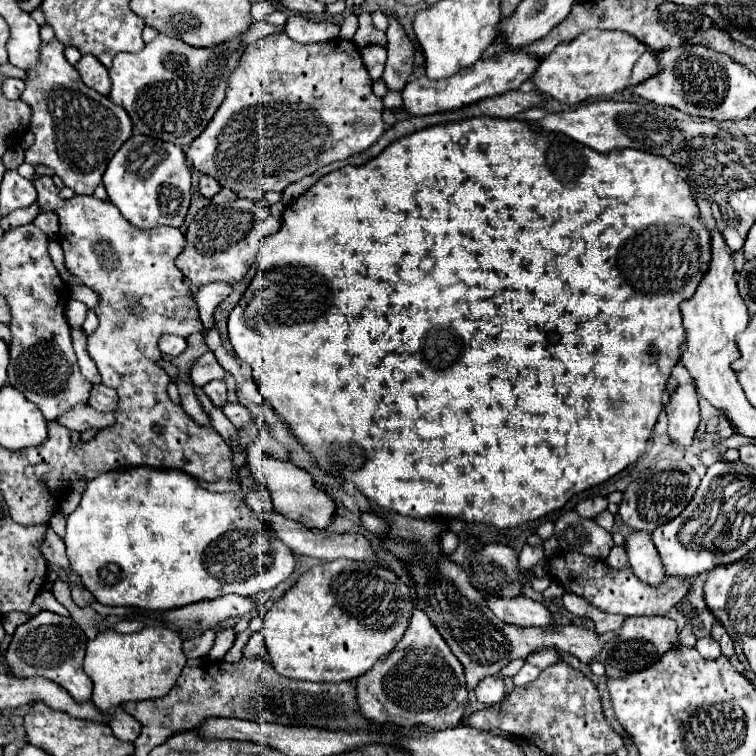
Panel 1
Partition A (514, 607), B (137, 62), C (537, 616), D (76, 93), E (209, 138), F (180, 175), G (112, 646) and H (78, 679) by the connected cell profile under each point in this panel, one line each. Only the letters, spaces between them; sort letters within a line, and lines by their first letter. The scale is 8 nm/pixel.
A C
B
D
E
F
G
H

